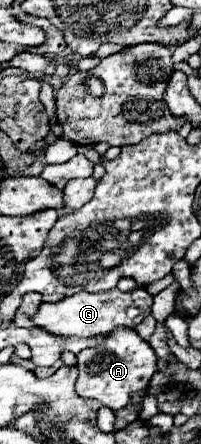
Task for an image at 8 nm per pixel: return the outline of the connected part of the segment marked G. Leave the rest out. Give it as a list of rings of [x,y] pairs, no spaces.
[[[117,288],[109,292],[77,292],[69,298],[63,298],[57,304],[41,304],[39,312],[31,318],[35,326],[41,330],[53,334],[53,336],[79,336],[79,338],[91,338],[99,334],[109,334],[115,326],[129,326],[135,328],[139,322],[143,322],[151,314],[151,302],[153,298],[145,288],[135,288],[131,292],[121,292]]]

